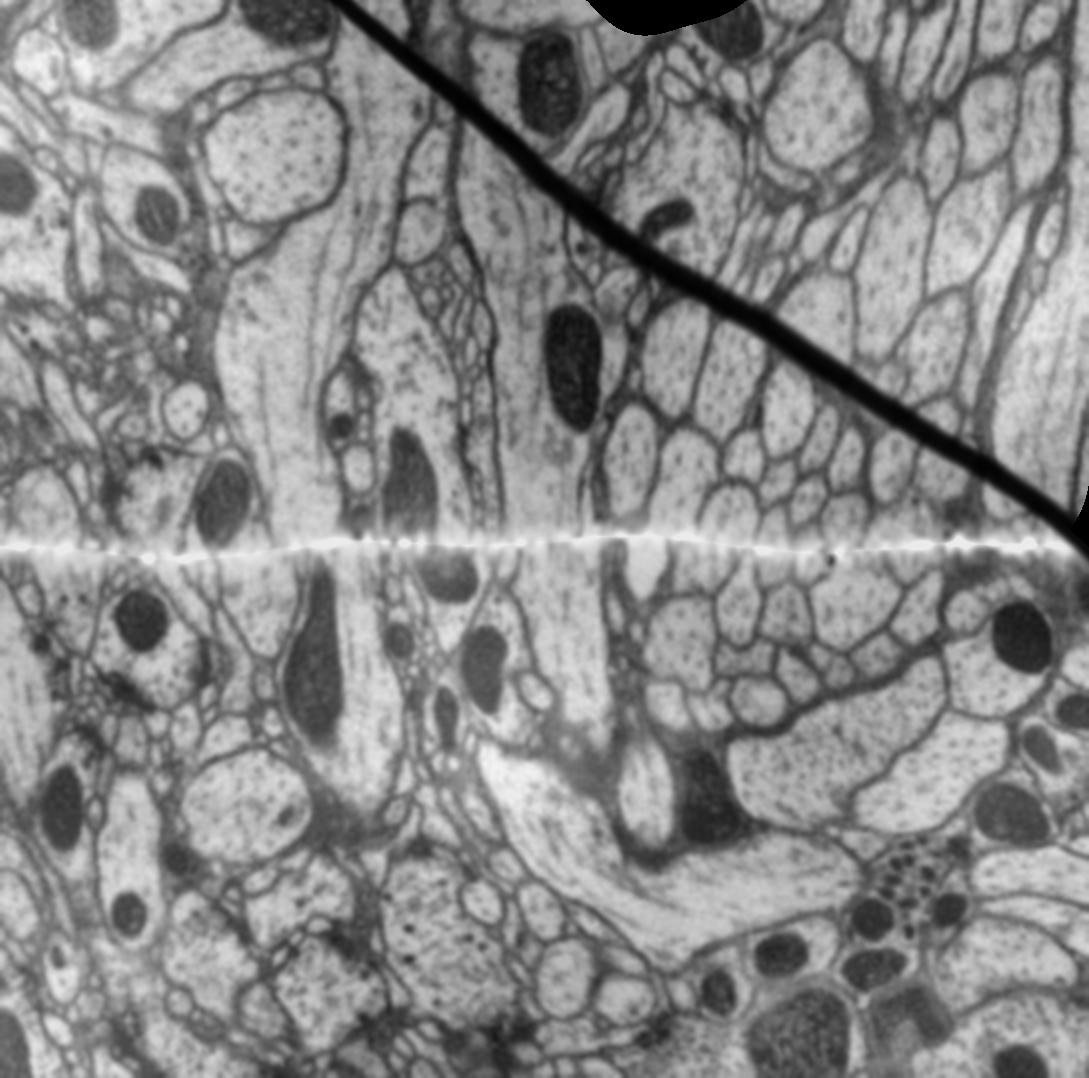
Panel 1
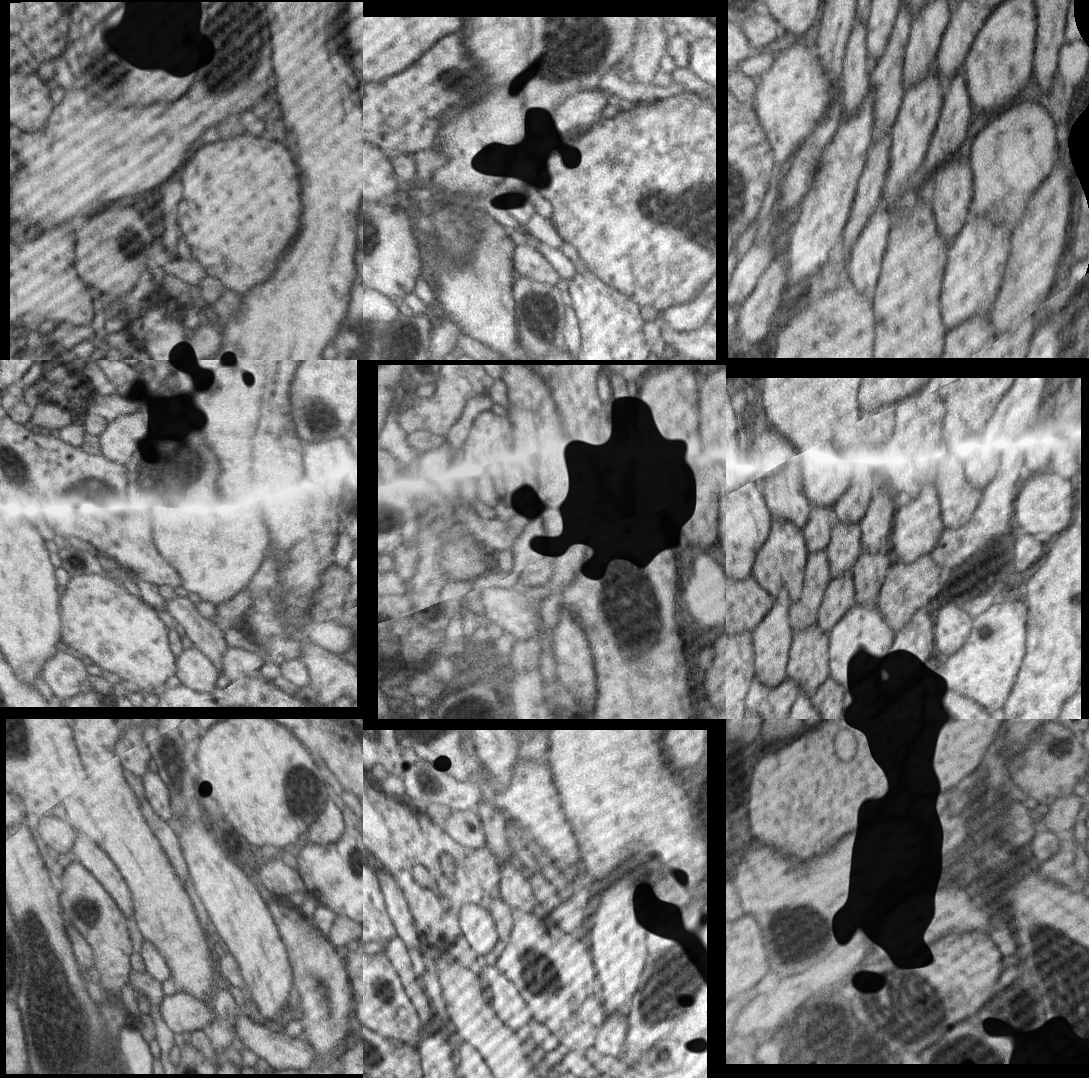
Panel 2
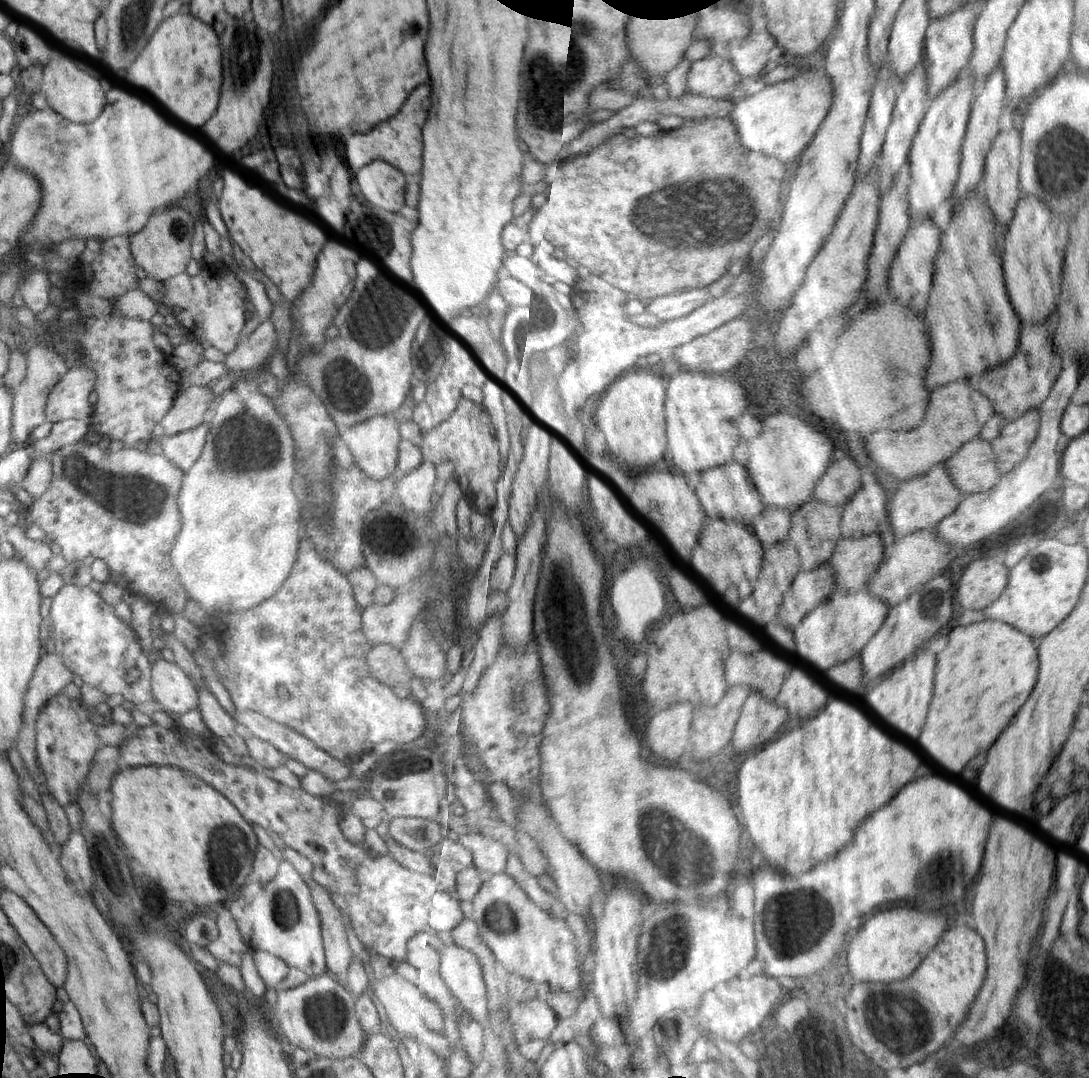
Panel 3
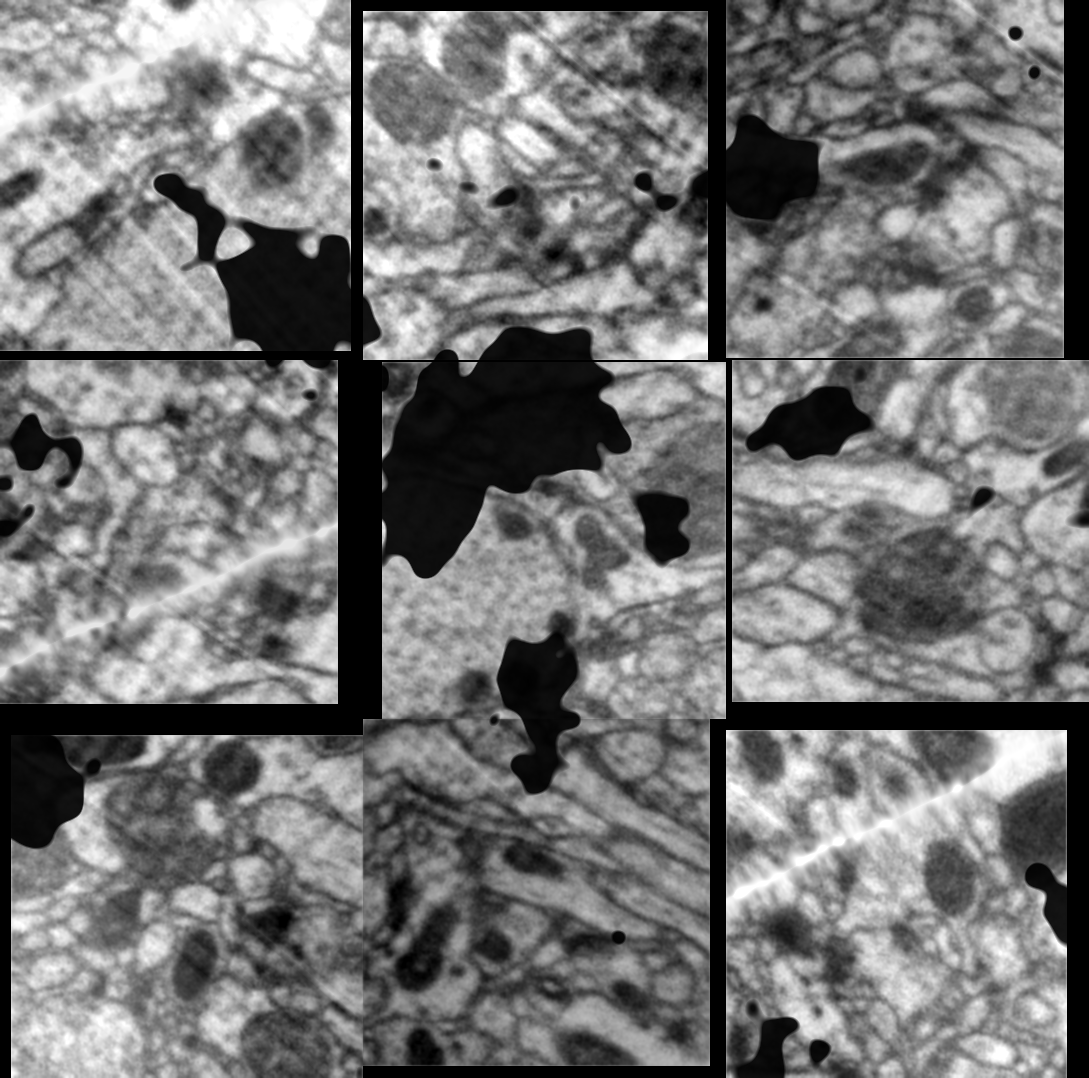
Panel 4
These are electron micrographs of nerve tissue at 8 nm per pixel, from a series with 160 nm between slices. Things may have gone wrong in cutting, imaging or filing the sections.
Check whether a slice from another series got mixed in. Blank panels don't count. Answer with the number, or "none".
4

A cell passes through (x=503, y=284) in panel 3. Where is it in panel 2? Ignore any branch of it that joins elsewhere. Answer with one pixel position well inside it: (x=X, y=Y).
(x=529, y=263)

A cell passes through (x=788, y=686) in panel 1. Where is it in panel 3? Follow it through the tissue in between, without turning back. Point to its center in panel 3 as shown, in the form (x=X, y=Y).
(x=805, y=691)

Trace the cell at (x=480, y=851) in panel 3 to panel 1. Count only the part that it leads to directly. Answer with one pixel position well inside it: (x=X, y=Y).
(x=539, y=902)

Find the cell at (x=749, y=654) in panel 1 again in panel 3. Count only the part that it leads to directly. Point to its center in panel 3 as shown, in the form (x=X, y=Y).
(x=768, y=669)

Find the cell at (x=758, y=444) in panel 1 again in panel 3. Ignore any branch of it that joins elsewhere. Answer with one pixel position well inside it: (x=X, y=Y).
(x=729, y=493)

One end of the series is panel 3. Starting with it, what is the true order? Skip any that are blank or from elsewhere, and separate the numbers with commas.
3, 2, 1

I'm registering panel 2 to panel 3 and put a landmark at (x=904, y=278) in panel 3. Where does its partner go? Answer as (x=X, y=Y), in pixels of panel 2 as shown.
(x=853, y=306)

